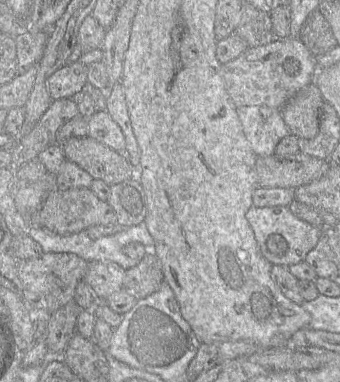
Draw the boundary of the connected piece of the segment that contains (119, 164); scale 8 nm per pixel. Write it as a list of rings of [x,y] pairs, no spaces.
[[[90,137],[70,138],[61,144],[65,160],[77,164],[109,186],[132,178],[132,165],[119,153]]]

